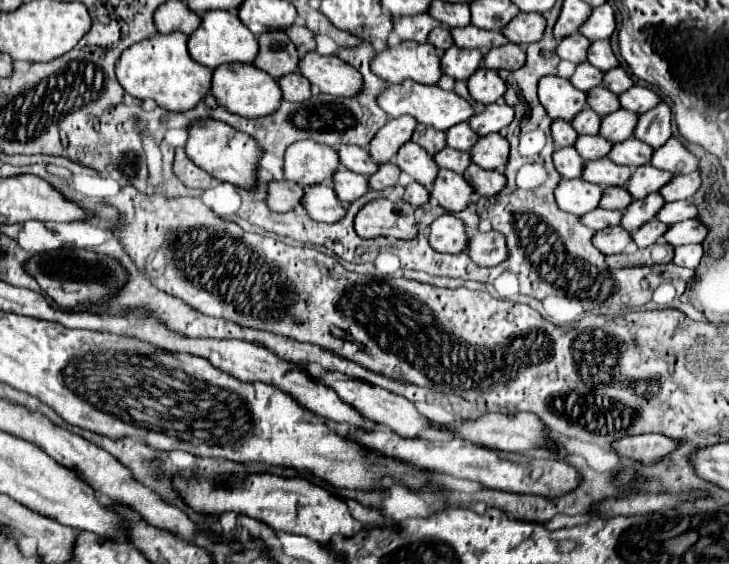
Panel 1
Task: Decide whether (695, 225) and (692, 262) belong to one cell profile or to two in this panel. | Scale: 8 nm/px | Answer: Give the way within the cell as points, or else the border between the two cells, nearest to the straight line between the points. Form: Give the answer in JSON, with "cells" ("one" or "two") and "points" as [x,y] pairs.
{"cells":"two","points":[[674,247],[695,244],[702,245]]}

